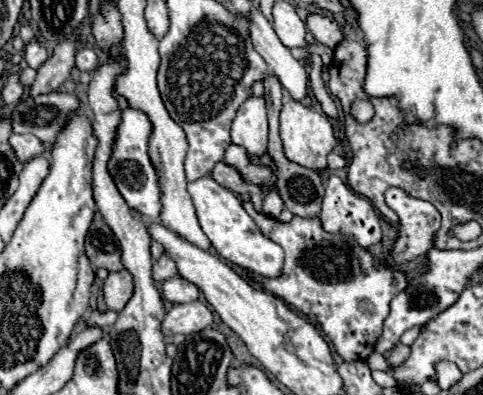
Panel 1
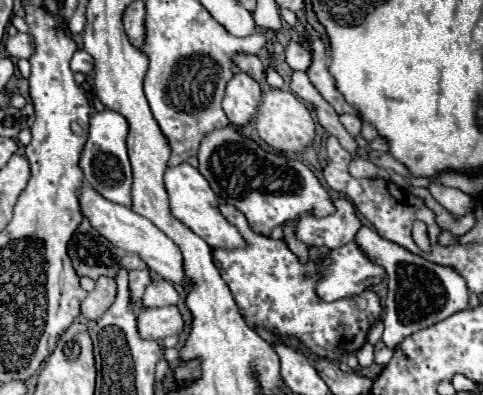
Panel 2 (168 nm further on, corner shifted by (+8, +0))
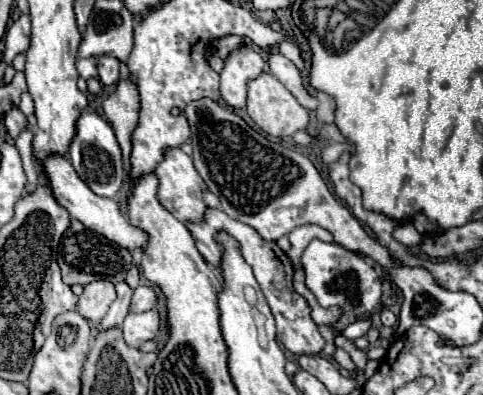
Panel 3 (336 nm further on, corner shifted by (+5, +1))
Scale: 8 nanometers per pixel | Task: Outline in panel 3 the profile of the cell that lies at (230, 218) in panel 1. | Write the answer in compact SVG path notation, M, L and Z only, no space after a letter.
M173 148L167 152L165 160L155 168L155 174L159 178L159 200L161 204L183 224L189 224L191 220L199 222L203 220L205 212L207 212L207 204L203 200L203 192L207 192L207 186L203 184L203 178L197 174L195 166L193 166L193 158L187 156L181 148Z

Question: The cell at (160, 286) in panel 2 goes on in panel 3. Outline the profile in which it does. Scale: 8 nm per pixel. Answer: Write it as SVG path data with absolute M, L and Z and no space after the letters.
M137 286L133 300L131 300L131 312L145 312L157 306L157 294L153 290L153 286Z

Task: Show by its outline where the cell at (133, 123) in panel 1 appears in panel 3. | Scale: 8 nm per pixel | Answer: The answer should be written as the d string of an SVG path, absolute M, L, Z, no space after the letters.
M85 112L77 120L77 134L73 138L73 144L69 148L69 160L79 174L79 178L97 194L105 198L115 198L119 194L119 184L123 184L123 158L121 148L115 140L113 126L99 116L97 112Z

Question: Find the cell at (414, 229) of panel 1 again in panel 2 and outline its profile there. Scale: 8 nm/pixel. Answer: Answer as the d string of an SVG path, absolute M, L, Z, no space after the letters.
M356 243L330 249L328 257L332 259L332 263L324 269L318 267L320 279L316 283L316 295L322 301L338 301L360 295L368 287L376 285L374 281L386 277L384 269L372 265L372 261L368 261L368 257L360 253Z

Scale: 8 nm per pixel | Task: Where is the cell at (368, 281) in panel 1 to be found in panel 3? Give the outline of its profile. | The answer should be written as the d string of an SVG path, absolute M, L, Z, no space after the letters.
M211 208L205 214L205 222L201 224L187 224L187 228L191 230L199 252L203 254L203 258L207 260L209 266L213 266L219 272L219 256L223 256L223 250L219 248L219 240L215 240L215 232L227 232L231 234L243 252L243 260L247 260L247 264L253 268L255 280L261 286L261 292L273 312L275 324L277 324L277 340L293 354L319 354L325 346L323 336L319 334L319 326L313 322L311 318L311 308L307 304L307 300L303 296L299 296L293 288L293 264L287 258L287 254L277 246L277 242L267 242L259 236L259 232L255 232L255 228L233 220L231 216L227 216L223 210L219 208Z

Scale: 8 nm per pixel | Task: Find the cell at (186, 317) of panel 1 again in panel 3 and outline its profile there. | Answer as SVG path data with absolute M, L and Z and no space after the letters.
M147 310L147 312L137 312L137 314L129 314L123 322L123 336L125 342L133 348L139 348L141 344L145 344L147 340L153 340L159 336L161 330L161 320L159 320L159 312Z

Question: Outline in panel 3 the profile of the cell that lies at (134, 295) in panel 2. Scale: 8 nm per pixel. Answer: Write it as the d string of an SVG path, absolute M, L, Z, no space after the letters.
M119 282L119 284L115 284L115 288L117 288L117 300L111 304L107 316L101 320L99 330L105 330L105 328L111 328L111 326L123 324L125 316L129 314L131 292L133 292L133 288L131 288L127 282Z

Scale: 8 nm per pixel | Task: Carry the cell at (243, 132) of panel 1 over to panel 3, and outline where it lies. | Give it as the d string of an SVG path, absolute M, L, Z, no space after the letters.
M247 44L233 52L225 60L225 68L221 72L221 98L233 110L241 110L247 106L247 80L263 74L267 62Z

